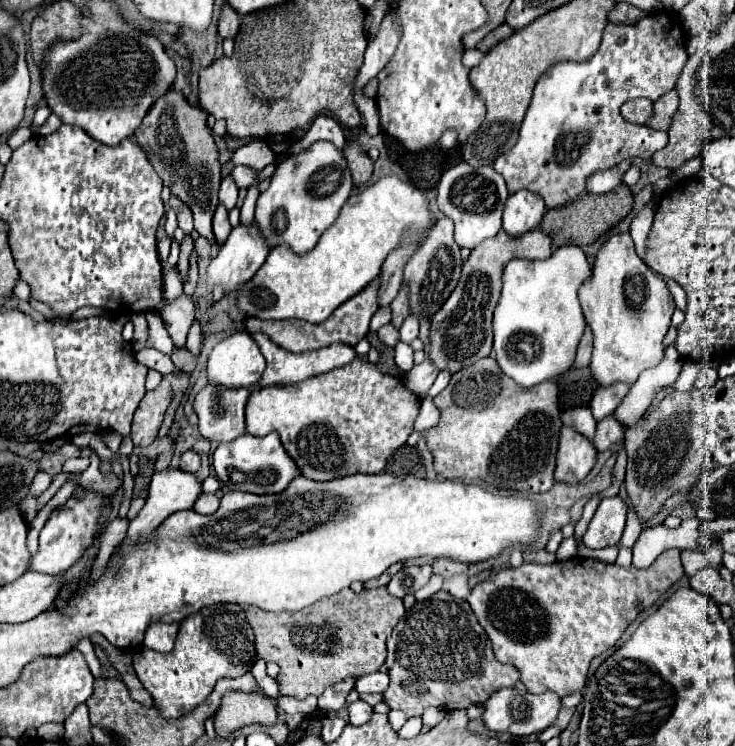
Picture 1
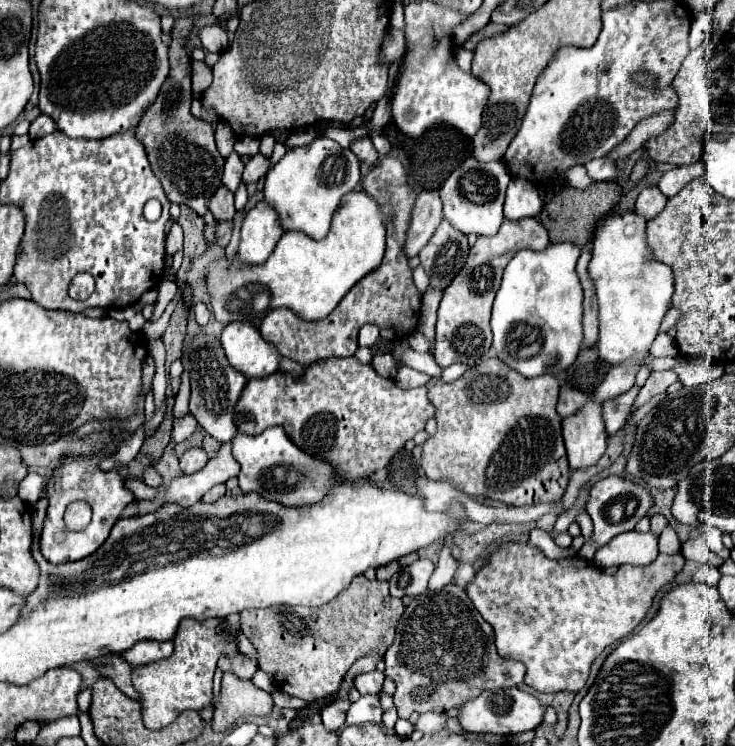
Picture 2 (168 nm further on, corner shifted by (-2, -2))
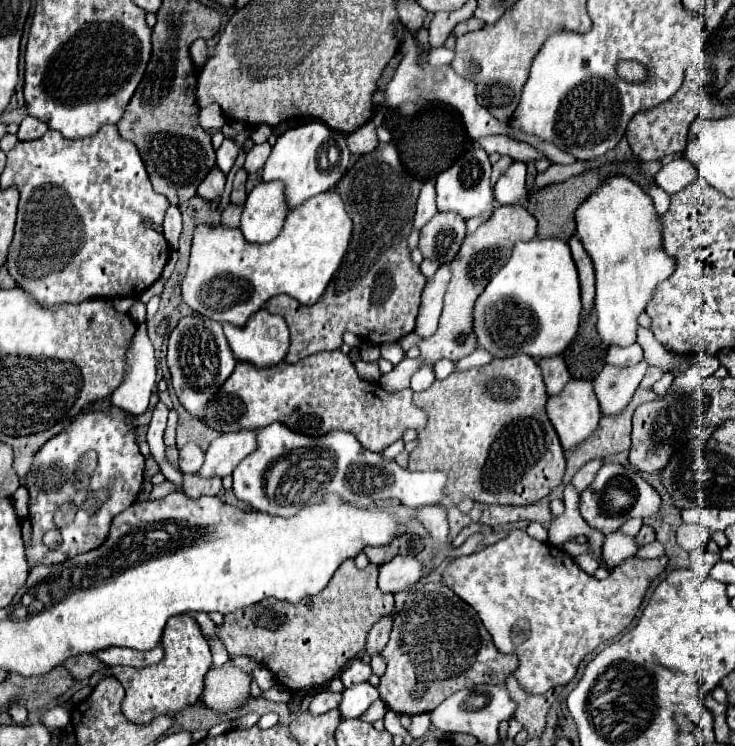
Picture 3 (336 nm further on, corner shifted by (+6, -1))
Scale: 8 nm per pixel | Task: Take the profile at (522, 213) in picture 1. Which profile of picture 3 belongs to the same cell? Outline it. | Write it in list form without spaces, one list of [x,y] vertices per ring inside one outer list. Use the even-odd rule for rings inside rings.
[[[513,162],[509,170],[495,184],[495,200],[503,206],[521,204],[527,198],[525,176],[527,176],[527,166],[523,162]]]

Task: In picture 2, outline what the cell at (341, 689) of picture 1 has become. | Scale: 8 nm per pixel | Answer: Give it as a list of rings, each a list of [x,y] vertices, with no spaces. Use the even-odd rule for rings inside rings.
[[[449,583],[441,591],[425,591],[415,597],[397,623],[397,637],[385,657],[371,653],[359,659],[347,673],[347,687],[353,687],[357,673],[375,669],[381,659],[387,665],[385,675],[397,685],[393,703],[401,719],[409,719],[411,713],[443,713],[461,707],[461,703],[467,703],[483,691],[517,687],[525,677],[525,665],[521,661],[497,655],[491,625],[475,611],[465,589],[455,583]]]

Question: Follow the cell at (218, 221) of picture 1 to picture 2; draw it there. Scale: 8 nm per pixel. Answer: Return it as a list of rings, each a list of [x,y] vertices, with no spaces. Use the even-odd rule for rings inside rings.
[[[219,187],[213,197],[209,199],[209,211],[213,213],[213,217],[217,221],[229,221],[235,215],[235,207],[233,207],[233,193],[227,187]]]

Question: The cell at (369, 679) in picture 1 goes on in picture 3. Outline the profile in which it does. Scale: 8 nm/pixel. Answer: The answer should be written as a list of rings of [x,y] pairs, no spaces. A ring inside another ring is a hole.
[[[353,660],[343,672],[341,672],[341,682],[345,686],[355,686],[355,684],[361,684],[361,682],[367,682],[369,676],[371,676],[371,666],[363,660]]]

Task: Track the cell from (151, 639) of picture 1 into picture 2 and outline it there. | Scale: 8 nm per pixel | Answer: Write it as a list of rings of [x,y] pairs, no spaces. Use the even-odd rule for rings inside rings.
[[[141,641],[137,645],[133,645],[131,649],[123,651],[121,657],[127,659],[127,663],[131,667],[139,667],[139,665],[149,665],[153,661],[159,659],[167,659],[173,653],[173,643],[165,641],[165,643],[157,643],[157,641]]]

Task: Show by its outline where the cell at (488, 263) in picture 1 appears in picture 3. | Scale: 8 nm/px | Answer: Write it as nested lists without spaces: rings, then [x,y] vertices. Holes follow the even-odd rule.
[[[499,206],[495,208],[489,222],[483,222],[471,236],[465,236],[463,248],[459,250],[457,258],[451,262],[451,280],[445,292],[443,302],[443,314],[439,318],[439,328],[429,338],[419,338],[413,334],[413,346],[421,350],[421,356],[411,360],[405,358],[401,364],[397,364],[389,374],[383,374],[379,384],[385,386],[385,390],[403,390],[409,388],[411,376],[423,366],[423,364],[435,364],[441,358],[447,360],[459,360],[467,354],[471,354],[477,348],[477,336],[473,336],[473,306],[477,302],[477,294],[485,290],[493,274],[509,260],[511,250],[515,242],[519,240],[533,240],[537,236],[537,220],[523,208],[523,206]]]

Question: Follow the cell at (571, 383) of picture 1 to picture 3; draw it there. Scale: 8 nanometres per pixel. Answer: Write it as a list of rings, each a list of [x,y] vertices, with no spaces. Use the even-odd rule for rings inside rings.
[[[591,312],[587,318],[583,318],[575,340],[563,352],[565,364],[573,378],[595,380],[595,376],[605,366],[607,350],[605,350],[605,346],[601,346],[599,334],[595,330],[595,322],[597,322],[595,312]]]

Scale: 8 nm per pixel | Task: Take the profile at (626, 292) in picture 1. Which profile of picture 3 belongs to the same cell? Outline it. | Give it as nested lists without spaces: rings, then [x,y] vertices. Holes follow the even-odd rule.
[[[615,176],[603,182],[601,188],[577,208],[575,218],[577,218],[577,236],[595,266],[595,286],[597,286],[595,312],[597,312],[597,332],[601,336],[601,342],[607,348],[631,346],[633,342],[637,342],[639,316],[645,312],[649,298],[653,298],[653,290],[659,286],[659,282],[667,280],[675,270],[673,258],[665,254],[661,244],[661,226],[657,222],[657,212],[653,208],[653,202],[635,182],[623,176]]]

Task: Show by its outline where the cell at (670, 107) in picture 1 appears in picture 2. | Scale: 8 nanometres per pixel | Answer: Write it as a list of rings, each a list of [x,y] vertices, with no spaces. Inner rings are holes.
[[[665,111],[665,113],[661,113],[661,115],[651,115],[651,117],[643,119],[643,121],[629,133],[629,137],[627,137],[617,149],[613,149],[613,151],[607,155],[607,159],[609,159],[609,161],[625,159],[625,157],[631,155],[635,149],[643,147],[643,143],[645,143],[649,137],[659,135],[659,133],[671,123],[671,119],[673,119],[673,111]]]

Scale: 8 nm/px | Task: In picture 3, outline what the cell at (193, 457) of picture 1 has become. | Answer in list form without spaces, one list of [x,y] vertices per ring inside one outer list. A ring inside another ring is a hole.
[[[193,442],[185,444],[179,450],[179,470],[183,474],[195,474],[201,468],[201,464],[203,464],[203,456],[205,454],[203,454],[203,450],[197,444],[193,444]]]

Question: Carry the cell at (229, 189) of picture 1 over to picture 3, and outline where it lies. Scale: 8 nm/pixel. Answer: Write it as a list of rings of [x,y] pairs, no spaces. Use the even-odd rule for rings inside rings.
[[[225,138],[223,144],[221,144],[221,148],[217,150],[217,166],[219,166],[219,170],[221,170],[225,176],[227,176],[229,170],[233,168],[235,158],[237,158],[237,152],[239,152],[237,144],[235,144],[233,140],[229,140],[229,138]]]

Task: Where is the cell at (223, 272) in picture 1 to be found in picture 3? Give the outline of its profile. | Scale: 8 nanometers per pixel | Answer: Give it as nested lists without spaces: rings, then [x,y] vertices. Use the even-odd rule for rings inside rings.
[[[281,182],[257,184],[243,206],[239,230],[251,244],[269,242],[281,232],[287,212]]]

